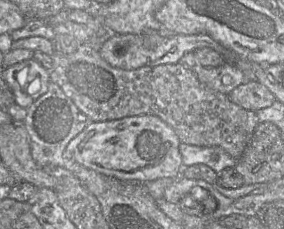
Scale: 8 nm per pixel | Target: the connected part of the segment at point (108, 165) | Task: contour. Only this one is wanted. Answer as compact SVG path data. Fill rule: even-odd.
M155 115L129 116L107 121L91 121L66 146L63 155L86 168L126 183L146 183L156 179L178 177L183 169L179 150L181 142L174 129Z

